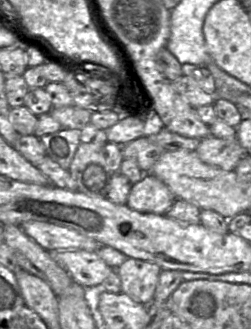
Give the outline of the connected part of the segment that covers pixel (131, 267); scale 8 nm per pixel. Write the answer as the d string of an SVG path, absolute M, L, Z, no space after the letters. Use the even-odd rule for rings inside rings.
M127 258L116 269L121 280L122 293L144 305L153 301L161 267L153 262L136 258Z

